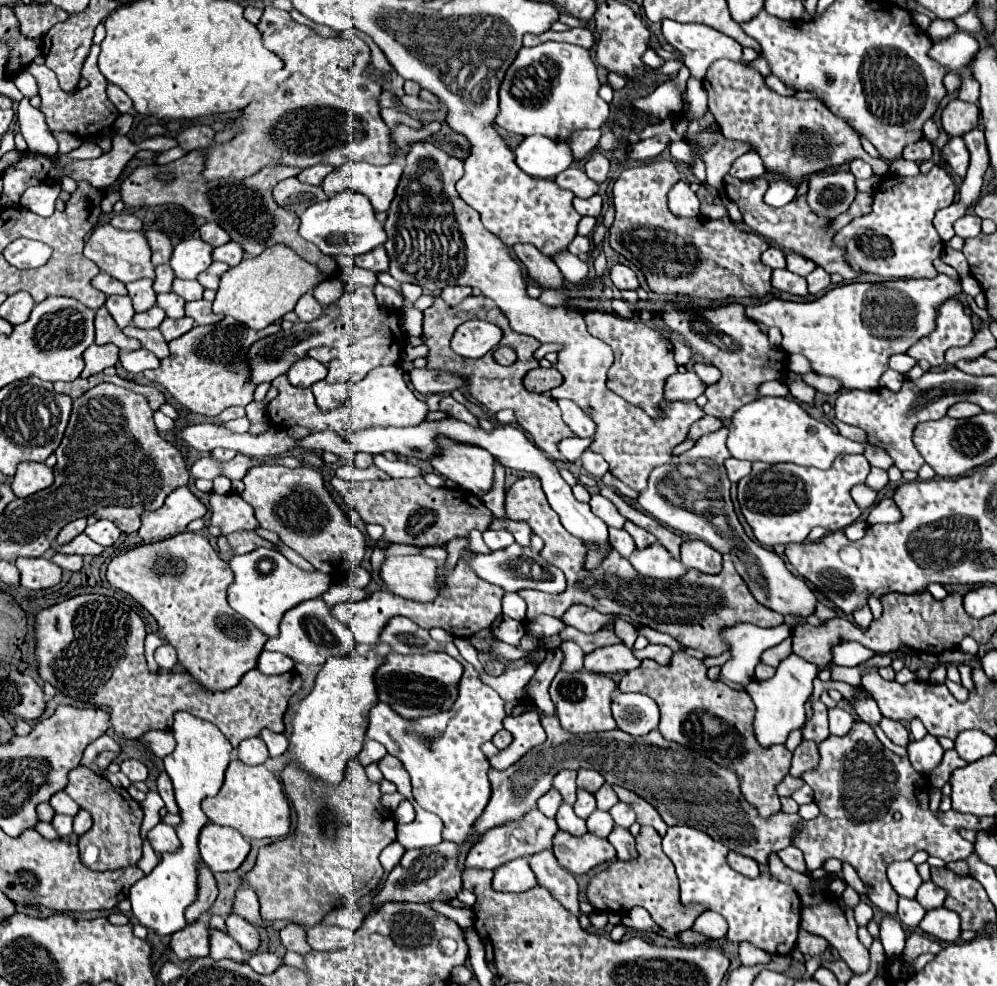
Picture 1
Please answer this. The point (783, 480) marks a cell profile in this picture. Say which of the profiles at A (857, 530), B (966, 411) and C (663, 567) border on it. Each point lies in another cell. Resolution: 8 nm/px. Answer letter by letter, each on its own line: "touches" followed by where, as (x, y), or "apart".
A: touches (853, 522)
B: apart
C: apart

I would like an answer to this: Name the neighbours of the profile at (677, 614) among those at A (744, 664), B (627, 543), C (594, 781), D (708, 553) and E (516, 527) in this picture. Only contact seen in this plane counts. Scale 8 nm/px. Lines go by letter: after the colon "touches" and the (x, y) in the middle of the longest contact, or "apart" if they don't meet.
A: touches (743, 622)
B: touches (620, 554)
C: apart
D: touches (708, 573)
E: touches (520, 520)

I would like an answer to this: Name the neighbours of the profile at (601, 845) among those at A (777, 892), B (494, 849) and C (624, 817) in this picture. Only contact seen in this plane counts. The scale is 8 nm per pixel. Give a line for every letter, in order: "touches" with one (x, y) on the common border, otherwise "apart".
A: apart
B: touches (552, 839)
C: apart

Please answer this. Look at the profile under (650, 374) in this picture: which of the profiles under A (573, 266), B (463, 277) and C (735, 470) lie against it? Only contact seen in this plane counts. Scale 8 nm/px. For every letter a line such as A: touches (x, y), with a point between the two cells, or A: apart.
A: apart
B: touches (609, 368)
C: apart

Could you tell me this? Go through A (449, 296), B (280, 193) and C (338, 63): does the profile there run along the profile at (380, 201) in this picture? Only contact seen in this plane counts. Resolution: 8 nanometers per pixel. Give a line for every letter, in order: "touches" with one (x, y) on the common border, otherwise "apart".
A: apart
B: touches (324, 191)
C: touches (364, 162)

